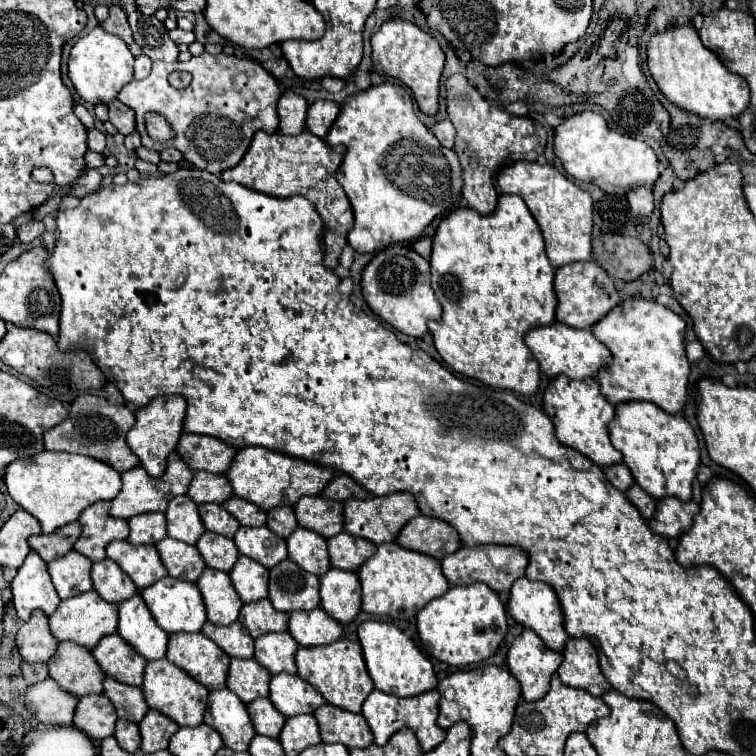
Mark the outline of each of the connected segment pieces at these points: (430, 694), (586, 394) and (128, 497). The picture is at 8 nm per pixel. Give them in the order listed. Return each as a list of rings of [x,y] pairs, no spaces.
[[[373,689],[369,693],[369,697],[365,699],[365,703],[363,703],[363,717],[365,717],[369,729],[371,729],[373,737],[375,737],[375,745],[385,745],[395,731],[407,727],[417,735],[419,745],[421,745],[423,751],[431,751],[433,747],[437,747],[445,739],[445,731],[441,727],[437,727],[437,717],[439,717],[439,705],[437,703],[439,703],[439,697],[441,695],[437,693],[437,689],[427,691],[423,695],[415,695],[411,699],[399,699],[395,695],[387,695],[383,691]]]
[[[555,377],[543,395],[543,407],[555,425],[557,439],[563,445],[583,453],[599,467],[609,467],[623,461],[621,453],[609,441],[609,423],[615,419],[615,409],[601,395],[597,379],[589,377],[575,381],[567,377]]]
[[[171,453],[171,455],[169,455],[165,473],[163,473],[161,477],[149,477],[143,467],[133,467],[133,469],[121,473],[123,489],[121,489],[121,493],[111,501],[109,515],[111,515],[111,517],[119,517],[119,519],[129,519],[129,517],[133,517],[133,515],[149,513],[149,511],[161,511],[161,513],[163,513],[165,507],[167,507],[167,501],[171,501],[175,495],[185,495],[185,489],[187,489],[191,477],[193,477],[193,471],[187,469],[187,465],[177,457],[177,453]]]

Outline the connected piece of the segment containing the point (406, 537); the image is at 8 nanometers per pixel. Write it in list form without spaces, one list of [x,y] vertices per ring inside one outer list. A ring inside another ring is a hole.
[[[425,515],[411,519],[399,531],[395,543],[417,553],[427,553],[435,559],[443,559],[461,547],[459,535],[449,523]]]

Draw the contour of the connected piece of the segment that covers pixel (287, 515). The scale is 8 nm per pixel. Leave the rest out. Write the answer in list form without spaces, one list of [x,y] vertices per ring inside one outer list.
[[[281,505],[281,507],[273,507],[267,511],[267,527],[287,539],[295,529],[297,529],[297,519],[295,519],[295,513],[293,513],[293,507],[289,505]]]

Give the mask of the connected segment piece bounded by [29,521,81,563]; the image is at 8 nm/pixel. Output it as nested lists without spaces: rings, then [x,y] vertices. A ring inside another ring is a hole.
[[[75,521],[75,523],[69,523],[69,525],[63,525],[63,527],[55,529],[49,535],[29,537],[29,547],[33,551],[37,551],[43,561],[49,563],[49,561],[69,553],[73,549],[73,543],[77,541],[79,533],[81,533],[81,525]]]

